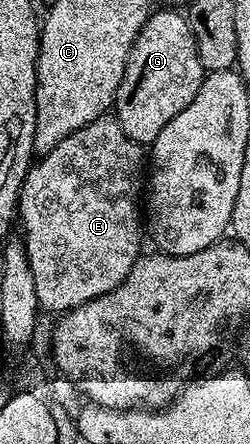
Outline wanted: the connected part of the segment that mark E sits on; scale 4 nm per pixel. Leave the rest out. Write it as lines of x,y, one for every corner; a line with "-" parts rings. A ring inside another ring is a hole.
110,114
88,122
88,126
76,130
76,134
68,134
68,138
64,138
64,142
60,142
60,146
53,148
47,156
38,156
31,163
30,170
26,173
21,188
18,189
16,220
19,225
22,223
20,239
28,254
28,266
32,268
32,279
36,282
36,298
38,299
39,309
46,311
47,308
50,312
56,312
55,314
63,314
88,303
89,300
95,300
97,296
103,296
122,284
143,251
142,236
144,240
144,228
140,223
140,196
138,200
138,187
141,184
143,187
143,145
137,144
132,138
128,138
128,134
124,134
124,130
118,125
117,119

